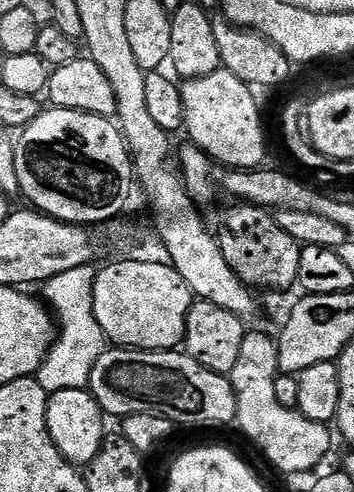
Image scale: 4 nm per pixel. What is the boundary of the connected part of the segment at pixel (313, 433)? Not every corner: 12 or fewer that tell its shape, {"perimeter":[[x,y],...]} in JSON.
{"perimeter":[[245,333],[236,424],[278,471],[327,456],[333,431],[282,408],[276,344]]}

